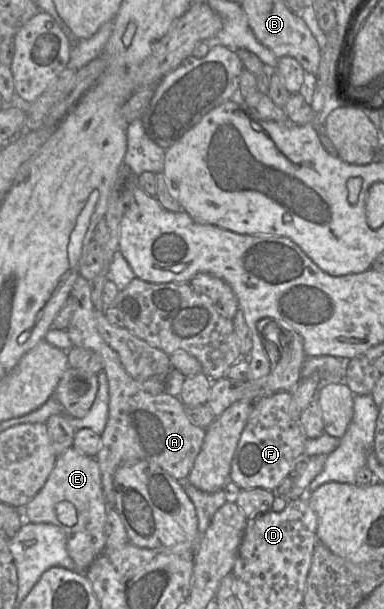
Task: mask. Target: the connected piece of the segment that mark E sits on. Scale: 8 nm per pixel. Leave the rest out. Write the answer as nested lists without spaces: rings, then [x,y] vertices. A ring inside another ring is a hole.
[[[73,446],[67,448],[57,456],[45,485],[22,509],[22,513],[25,521],[61,527],[66,534],[67,551],[76,566],[75,571],[86,572],[106,547],[107,503],[96,457],[88,456]],[[62,501],[68,501],[75,506],[77,522],[72,527],[64,525],[58,519],[56,507]]]

